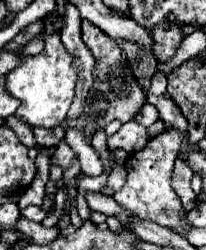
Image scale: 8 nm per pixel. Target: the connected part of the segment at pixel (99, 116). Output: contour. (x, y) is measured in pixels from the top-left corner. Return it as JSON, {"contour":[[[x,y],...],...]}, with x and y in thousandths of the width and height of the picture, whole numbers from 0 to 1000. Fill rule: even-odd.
{"contour":[[[398,84],[398,164],[417,172],[417,188],[447,204],[447,220],[466,236],[456,332],[447,332],[427,388],[417,388],[417,436],[369,476],[311,476],[291,492],[291,508],[301,516],[340,516],[340,508],[398,516],[408,540],[447,556],[476,516],[505,516],[505,500],[524,500],[544,484],[612,492],[612,484],[650,476],[660,452],[709,412],[709,372],[699,372],[689,332],[641,292],[641,260],[621,244],[612,204],[583,196],[544,148],[524,148],[495,116],[476,116],[437,84]]]}

